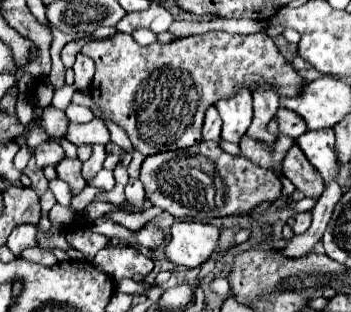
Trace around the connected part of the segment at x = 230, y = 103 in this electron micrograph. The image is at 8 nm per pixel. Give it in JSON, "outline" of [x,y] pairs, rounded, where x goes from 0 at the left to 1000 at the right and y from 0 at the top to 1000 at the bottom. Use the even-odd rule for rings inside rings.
{"outline":[[[689,285],[678,304],[621,324],[615,343],[638,388],[632,446],[655,458],[684,458],[718,394],[718,304]]]}

